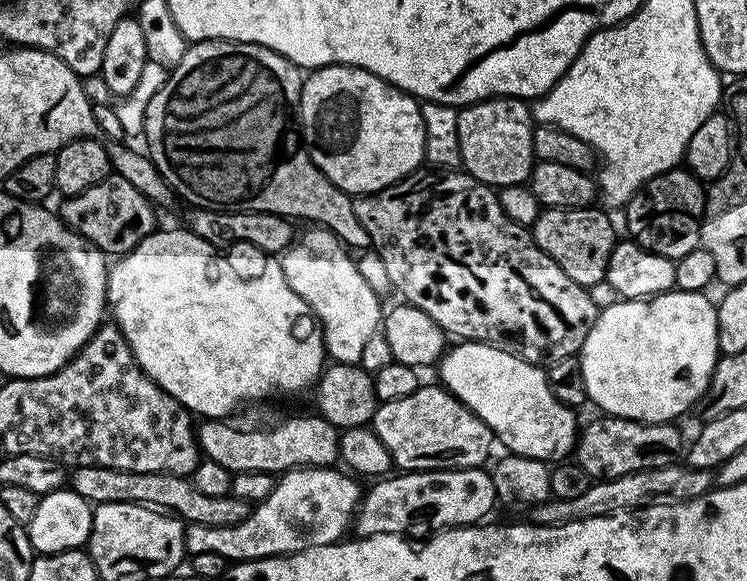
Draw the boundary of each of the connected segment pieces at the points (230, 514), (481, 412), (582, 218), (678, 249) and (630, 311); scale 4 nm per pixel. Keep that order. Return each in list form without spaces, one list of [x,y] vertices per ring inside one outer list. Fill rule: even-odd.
[[[102,466],[73,467],[70,472],[70,488],[89,504],[140,504],[144,508],[155,508],[165,514],[171,514],[188,524],[202,526],[238,526],[250,515],[247,500],[234,495],[214,498],[211,494],[202,494],[192,485],[187,476],[176,476],[173,472],[131,472]]]
[[[456,342],[453,344],[456,345],[454,345],[453,348],[451,345],[438,361],[438,369],[440,368],[439,383],[447,388],[453,396],[459,398],[474,414],[478,414],[478,418],[482,418],[482,422],[486,422],[486,426],[490,426],[493,437],[495,437],[499,443],[501,440],[501,442],[508,447],[505,449],[507,449],[511,455],[525,456],[526,458],[534,458],[535,460],[543,460],[545,462],[560,462],[573,455],[578,435],[578,423],[576,424],[577,413],[573,411],[573,409],[566,407],[562,402],[558,402],[558,398],[554,398],[554,394],[548,385],[548,373],[543,367],[526,362],[520,356],[515,356],[513,352],[508,352],[504,348],[498,348],[494,344],[478,344],[475,342]]]
[[[589,206],[586,208],[544,208],[531,226],[532,241],[555,264],[562,266],[562,274],[566,274],[566,278],[574,278],[574,282],[578,282],[578,286],[590,289],[594,286],[594,282],[602,282],[607,277],[610,254],[614,250],[616,243],[618,243],[616,228],[612,225],[612,220],[607,215],[611,216],[600,206]]]
[[[677,166],[669,172],[658,174],[653,180],[647,180],[628,201],[626,211],[623,213],[625,214],[624,220],[628,223],[627,235],[654,254],[662,254],[675,261],[686,258],[690,250],[701,247],[700,224],[704,221],[705,199],[705,185],[694,173],[688,171],[687,167]]]
[[[673,290],[664,292],[660,296],[650,296],[646,300],[620,299],[617,304],[609,308],[599,309],[594,326],[586,338],[586,342],[579,350],[580,365],[582,366],[582,378],[586,378],[586,390],[589,401],[597,404],[601,413],[609,416],[620,416],[624,420],[643,420],[646,424],[667,424],[679,421],[679,416],[688,407],[695,405],[708,389],[710,378],[714,374],[714,366],[722,353],[718,346],[718,318],[716,317],[716,304],[707,300],[704,292],[681,292]]]

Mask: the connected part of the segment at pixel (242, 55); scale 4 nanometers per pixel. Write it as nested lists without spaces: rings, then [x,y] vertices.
[[[201,40],[188,46],[185,56],[171,69],[168,81],[150,98],[150,106],[146,106],[146,122],[144,123],[143,139],[148,140],[147,155],[156,164],[157,170],[164,176],[165,182],[177,197],[192,204],[193,209],[211,208],[218,212],[269,212],[278,214],[293,221],[312,220],[313,225],[326,228],[339,238],[340,243],[352,248],[372,248],[370,234],[366,234],[366,226],[358,222],[356,205],[353,197],[343,192],[310,158],[307,148],[302,143],[302,132],[298,127],[298,109],[300,106],[300,90],[302,87],[302,72],[297,65],[289,62],[282,54],[257,44],[240,44],[236,40]]]

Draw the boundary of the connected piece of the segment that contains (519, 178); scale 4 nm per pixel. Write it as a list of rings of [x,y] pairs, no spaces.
[[[493,96],[492,99],[480,100],[477,104],[463,105],[458,111],[458,142],[460,143],[460,162],[463,171],[496,190],[511,184],[525,183],[532,175],[534,163],[533,127],[531,107],[514,96]]]

